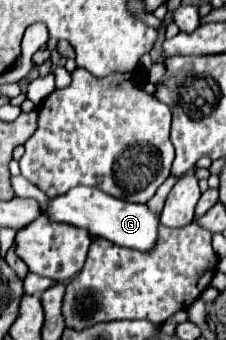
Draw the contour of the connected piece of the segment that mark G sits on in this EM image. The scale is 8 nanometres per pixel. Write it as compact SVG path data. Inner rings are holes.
M76 186L70 192L52 198L50 208L46 212L50 220L74 224L78 228L86 228L92 236L106 238L118 246L134 248L140 252L150 252L158 240L158 228L160 228L160 216L156 212L150 212L148 204L130 204L126 200L118 200L114 196L108 196L106 192L98 188L88 186Z

